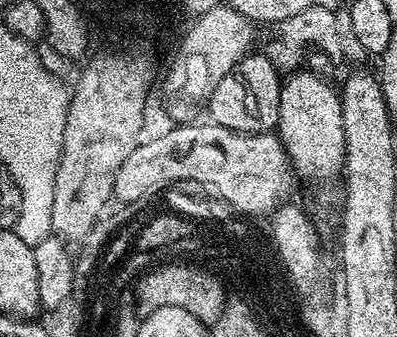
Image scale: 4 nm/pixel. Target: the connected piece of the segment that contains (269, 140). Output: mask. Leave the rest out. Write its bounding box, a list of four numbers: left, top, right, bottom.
[114,122,295,211]

